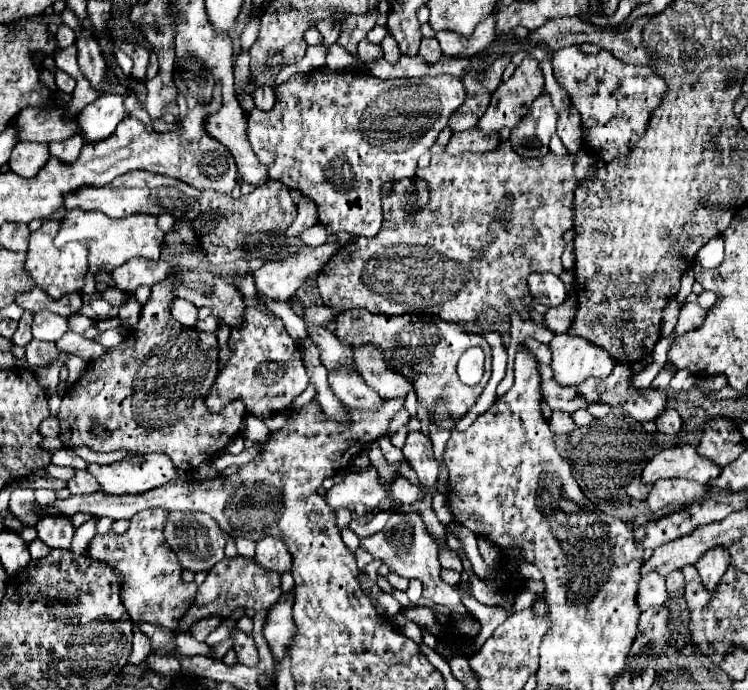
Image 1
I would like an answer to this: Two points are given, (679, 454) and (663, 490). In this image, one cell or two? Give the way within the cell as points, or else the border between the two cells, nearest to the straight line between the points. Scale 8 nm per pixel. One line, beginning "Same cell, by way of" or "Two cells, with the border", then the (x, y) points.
Two cells, with the border (651, 485), (659, 480), (673, 478), (684, 478), (696, 481), (696, 483), (709, 484)

